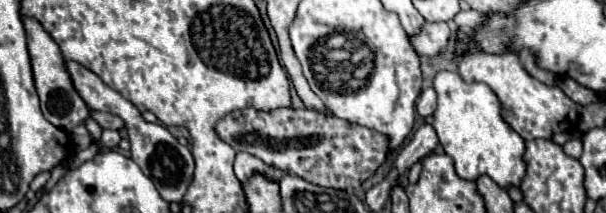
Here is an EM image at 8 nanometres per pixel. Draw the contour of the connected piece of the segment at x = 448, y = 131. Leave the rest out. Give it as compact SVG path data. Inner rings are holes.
M455 71L437 73L433 87L437 91L433 127L439 135L441 147L455 161L457 175L465 181L477 181L481 175L487 175L501 189L519 187L527 171L523 159L525 141L503 119L497 95L485 83L463 81Z

